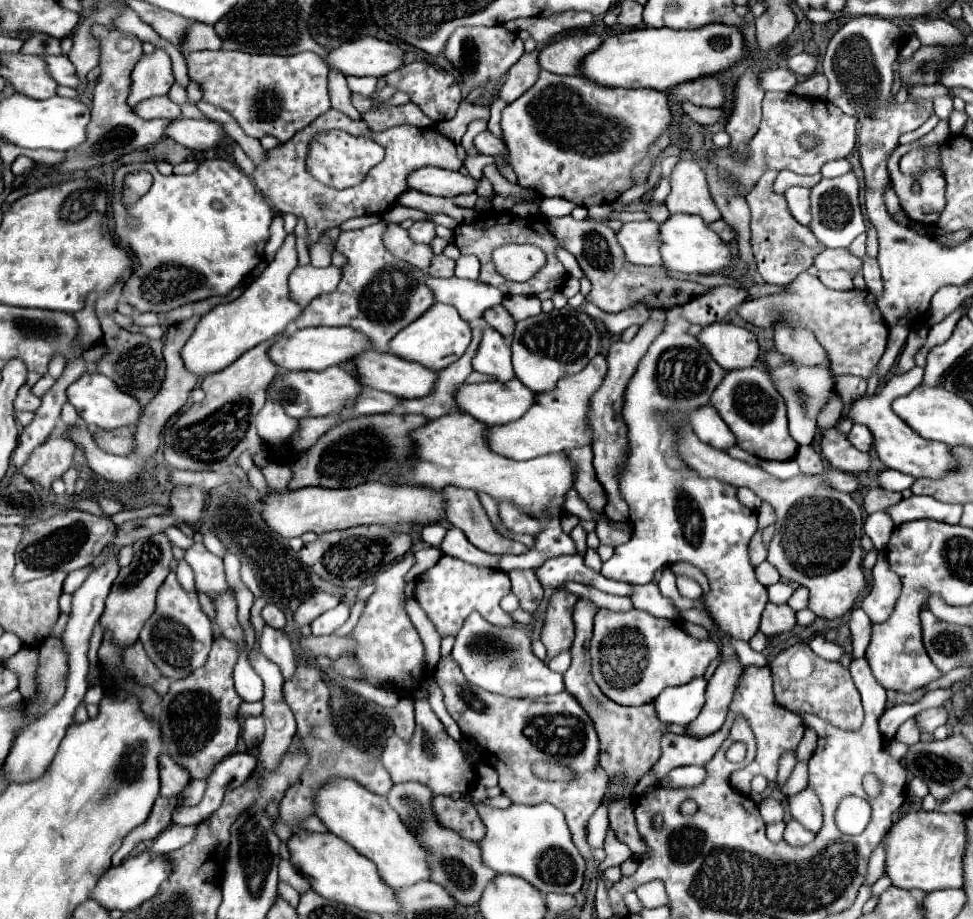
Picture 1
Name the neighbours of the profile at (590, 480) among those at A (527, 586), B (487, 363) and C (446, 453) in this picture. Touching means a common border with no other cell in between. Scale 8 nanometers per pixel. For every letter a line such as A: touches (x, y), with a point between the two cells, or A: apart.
A: apart
B: apart
C: touches (576, 468)

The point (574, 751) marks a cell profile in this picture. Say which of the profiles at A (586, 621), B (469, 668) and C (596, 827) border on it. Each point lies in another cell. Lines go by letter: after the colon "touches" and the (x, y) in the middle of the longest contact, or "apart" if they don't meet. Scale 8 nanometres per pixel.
A: touches (595, 731)
B: touches (485, 688)
C: touches (586, 825)

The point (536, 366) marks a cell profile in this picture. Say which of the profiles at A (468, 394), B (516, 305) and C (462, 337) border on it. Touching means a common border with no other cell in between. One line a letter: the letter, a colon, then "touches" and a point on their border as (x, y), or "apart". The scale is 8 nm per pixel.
A: touches (526, 385)
B: touches (530, 317)
C: apart

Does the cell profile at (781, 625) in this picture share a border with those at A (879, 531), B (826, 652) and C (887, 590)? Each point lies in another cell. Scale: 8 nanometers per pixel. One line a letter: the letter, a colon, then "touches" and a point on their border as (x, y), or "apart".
A: apart
B: apart
C: apart

